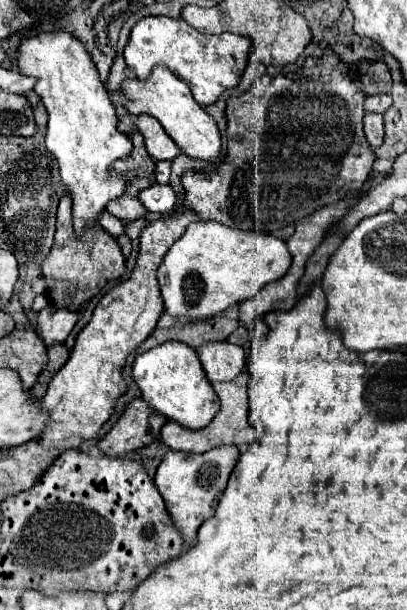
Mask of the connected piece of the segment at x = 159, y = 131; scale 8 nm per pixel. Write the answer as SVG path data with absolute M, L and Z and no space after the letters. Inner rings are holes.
M126 115L118 121L118 131L122 131L124 135L132 135L134 131L140 131L144 135L148 155L154 161L160 161L160 159L172 161L180 153L180 149L166 135L162 125L150 115Z

